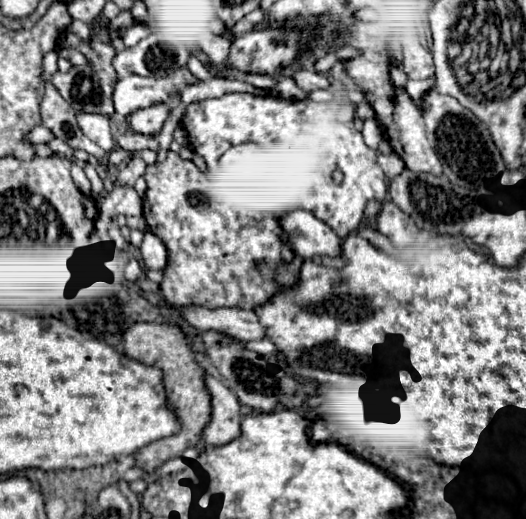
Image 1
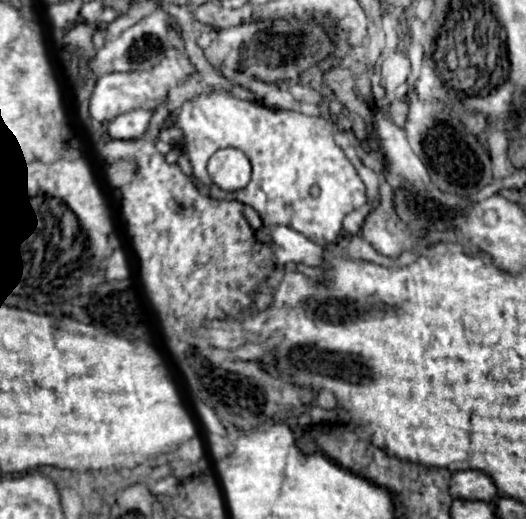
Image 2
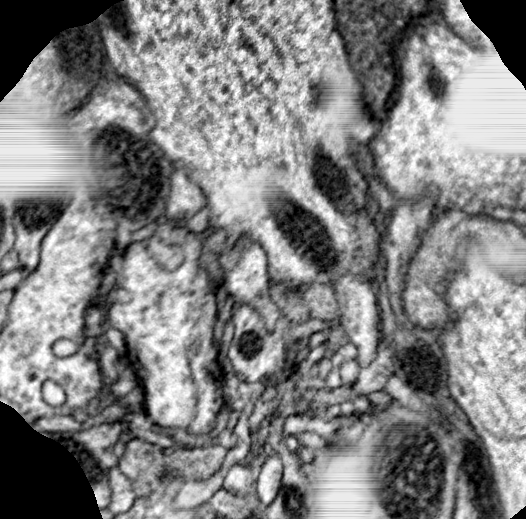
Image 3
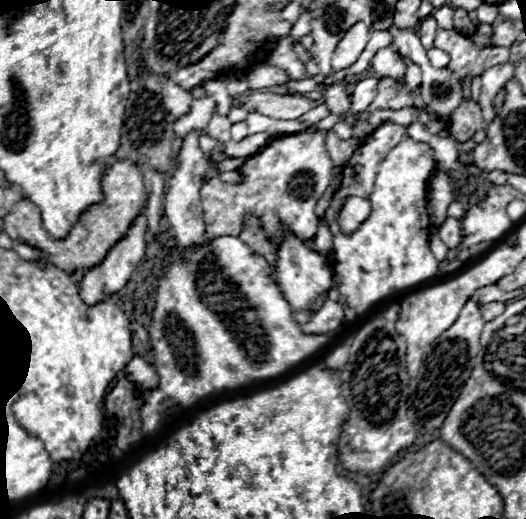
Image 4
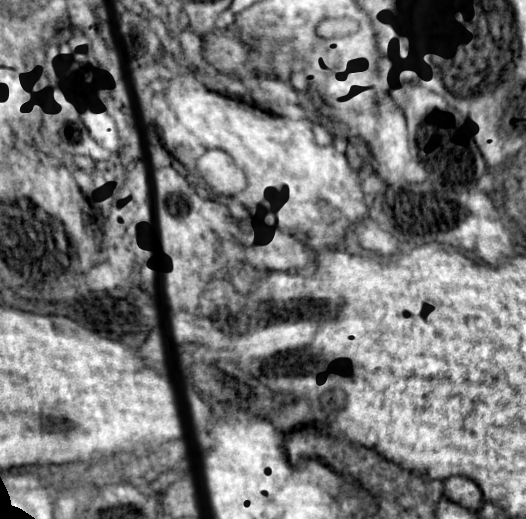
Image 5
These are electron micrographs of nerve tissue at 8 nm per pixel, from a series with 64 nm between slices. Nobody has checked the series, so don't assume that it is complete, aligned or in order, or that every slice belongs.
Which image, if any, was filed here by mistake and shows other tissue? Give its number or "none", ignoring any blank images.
none

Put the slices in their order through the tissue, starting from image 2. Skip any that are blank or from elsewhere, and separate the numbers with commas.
2, 1, 5, 4, 3

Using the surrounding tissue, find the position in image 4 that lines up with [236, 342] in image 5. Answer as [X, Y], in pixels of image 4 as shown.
[189, 290]

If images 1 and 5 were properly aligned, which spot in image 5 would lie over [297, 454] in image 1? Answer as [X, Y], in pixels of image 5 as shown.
[277, 470]

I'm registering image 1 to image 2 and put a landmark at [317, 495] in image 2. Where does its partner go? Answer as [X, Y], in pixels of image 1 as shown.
[327, 478]

